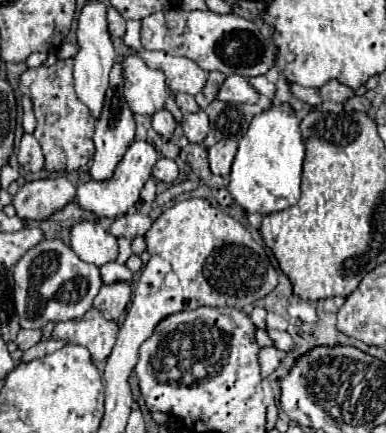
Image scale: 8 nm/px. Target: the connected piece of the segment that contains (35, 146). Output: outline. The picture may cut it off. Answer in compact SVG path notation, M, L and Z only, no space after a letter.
M23 134L17 158L19 158L19 164L23 166L23 170L27 170L27 172L39 172L43 168L45 158L41 152L41 144L37 142L37 138L33 134Z

